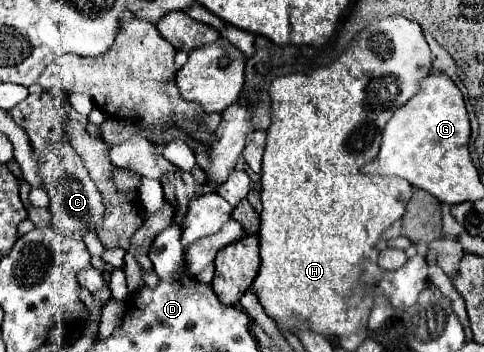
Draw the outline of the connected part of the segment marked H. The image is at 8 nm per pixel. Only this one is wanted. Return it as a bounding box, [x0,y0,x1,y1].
[254,16,432,336]

